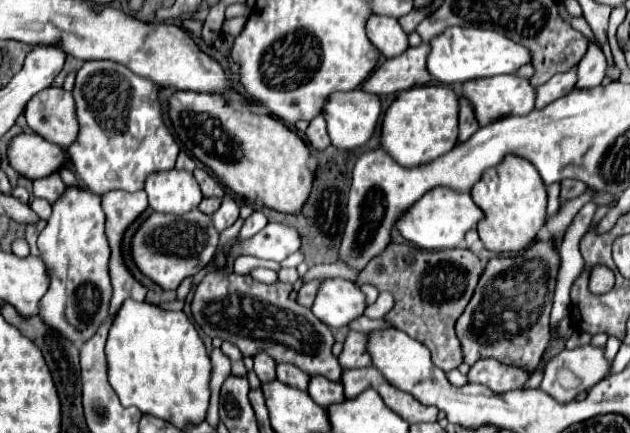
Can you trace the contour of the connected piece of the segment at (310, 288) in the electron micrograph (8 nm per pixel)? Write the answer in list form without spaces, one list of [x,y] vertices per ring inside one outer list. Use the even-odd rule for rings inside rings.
[[[313,279],[313,281],[307,281],[301,291],[299,291],[299,297],[297,297],[297,303],[305,305],[305,307],[311,307],[313,301],[315,301],[315,295],[317,295],[317,287],[321,287],[325,279]]]

